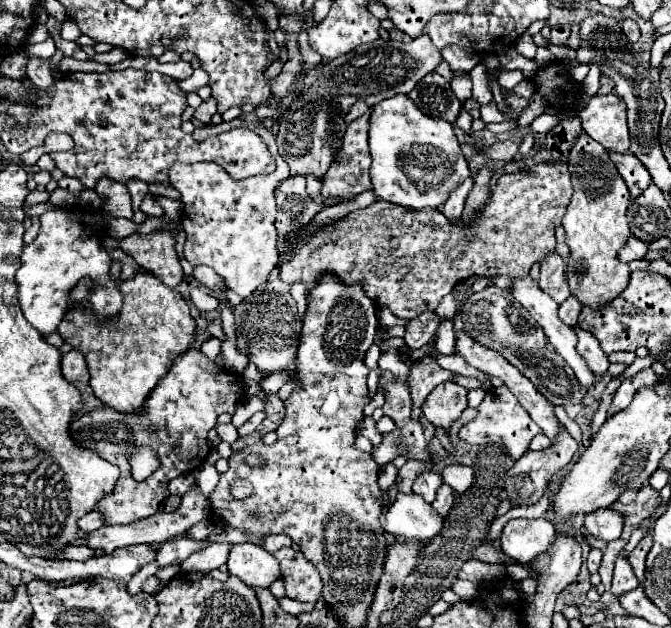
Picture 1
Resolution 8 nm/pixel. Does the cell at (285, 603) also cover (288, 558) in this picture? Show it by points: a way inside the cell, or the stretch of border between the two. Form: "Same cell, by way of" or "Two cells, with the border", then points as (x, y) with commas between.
Two cells, with the border (285, 596), (296, 601), (310, 603), (315, 602)

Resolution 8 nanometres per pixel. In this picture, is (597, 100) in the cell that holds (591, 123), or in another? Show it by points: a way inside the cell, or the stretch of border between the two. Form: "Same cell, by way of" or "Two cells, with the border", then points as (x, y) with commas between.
Same cell, by way of (597, 122)

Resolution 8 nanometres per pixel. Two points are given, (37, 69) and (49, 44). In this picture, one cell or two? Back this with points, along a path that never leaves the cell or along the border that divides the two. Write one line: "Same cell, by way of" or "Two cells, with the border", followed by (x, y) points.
Two cells, with the border (29, 57), (49, 60)

